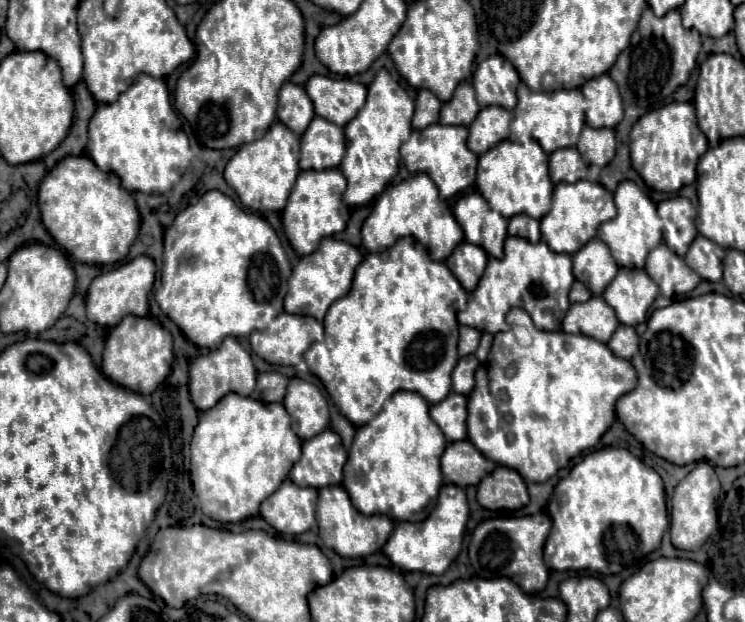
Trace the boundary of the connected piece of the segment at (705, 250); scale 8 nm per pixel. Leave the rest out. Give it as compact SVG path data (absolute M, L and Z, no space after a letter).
M697 236L685 256L685 262L703 280L719 282L723 276L723 258L725 250L719 244L707 240L705 236Z

